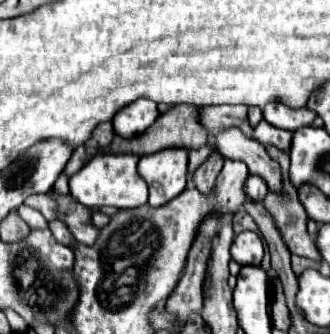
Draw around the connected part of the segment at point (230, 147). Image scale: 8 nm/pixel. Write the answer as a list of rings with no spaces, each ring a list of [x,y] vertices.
[[[225,128],[211,136],[215,148],[229,160],[247,162],[251,174],[259,174],[267,180],[269,190],[281,190],[281,170],[279,164],[269,158],[265,148],[241,132],[241,128]]]

